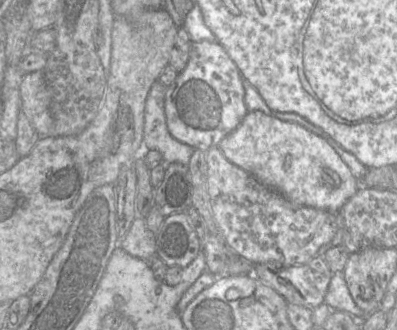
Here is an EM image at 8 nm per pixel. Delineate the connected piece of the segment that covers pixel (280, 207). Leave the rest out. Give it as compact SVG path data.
M217 146L207 150L206 162L207 190L214 219L228 247L252 264L303 265L334 238L338 229L336 213L292 204L231 163Z

